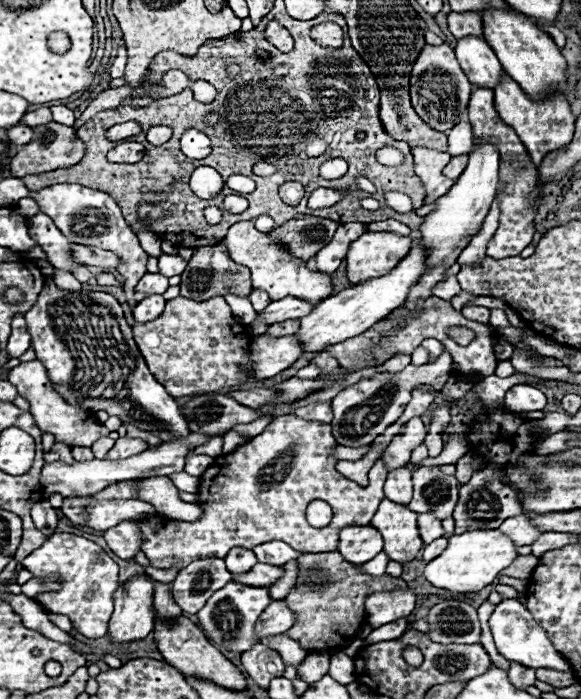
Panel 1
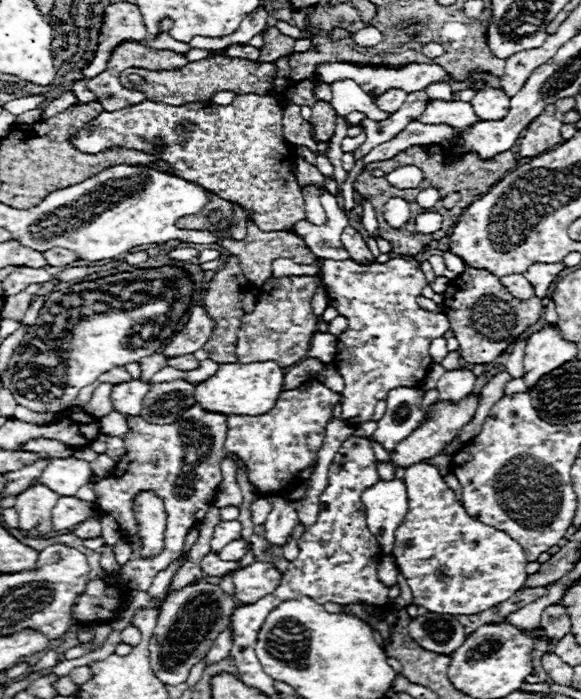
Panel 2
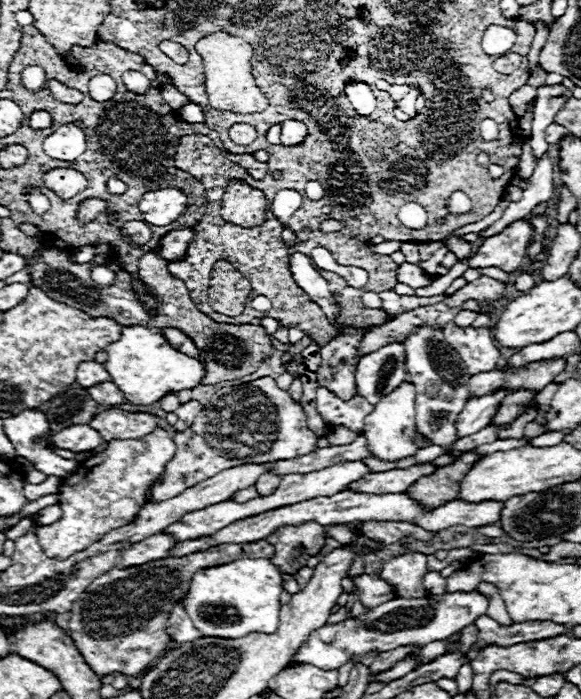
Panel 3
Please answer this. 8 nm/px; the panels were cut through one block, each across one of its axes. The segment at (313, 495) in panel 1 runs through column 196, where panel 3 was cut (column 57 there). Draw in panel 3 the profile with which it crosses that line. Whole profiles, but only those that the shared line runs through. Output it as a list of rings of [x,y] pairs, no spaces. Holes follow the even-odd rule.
[[[158,428],[146,438],[110,440],[106,450],[84,460],[72,476],[62,478],[58,492],[62,518],[54,524],[40,526],[40,546],[44,554],[64,560],[88,548],[88,544],[98,542],[106,532],[128,524],[138,514],[146,488],[162,474],[174,452],[174,440],[166,430]]]

